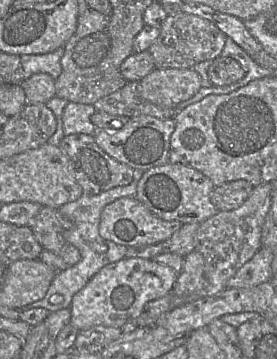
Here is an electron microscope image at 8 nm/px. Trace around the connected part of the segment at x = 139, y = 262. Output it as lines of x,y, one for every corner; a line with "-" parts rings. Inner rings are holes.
131,257
108,264
73,296
70,323
79,331
94,326
127,329
147,303
172,292
177,278
173,268
151,259

